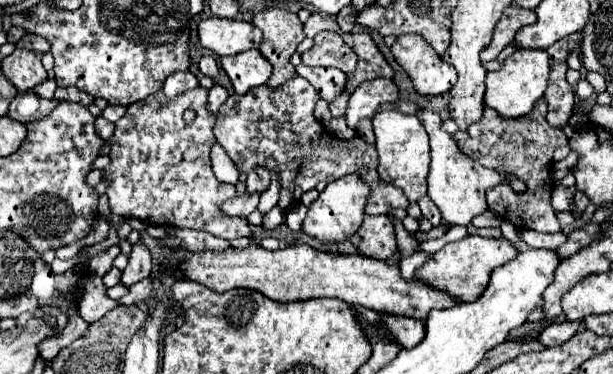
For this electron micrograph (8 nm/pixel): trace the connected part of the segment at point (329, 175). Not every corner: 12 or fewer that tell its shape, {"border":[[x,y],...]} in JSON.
{"border":[[303,77],[229,95],[215,139],[235,165],[275,169],[287,209],[347,173],[369,215],[407,209],[377,149],[333,137]]}

